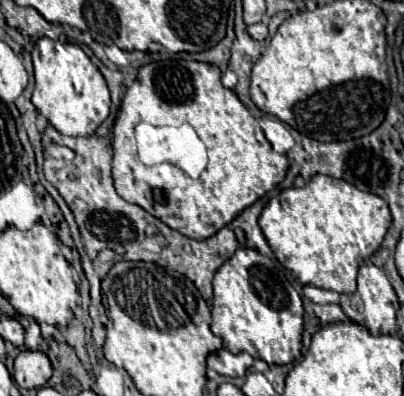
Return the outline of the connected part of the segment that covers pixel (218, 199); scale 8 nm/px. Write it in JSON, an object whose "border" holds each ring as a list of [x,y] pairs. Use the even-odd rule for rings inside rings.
{"border":[[[171,59],[143,65],[137,79],[123,95],[121,109],[113,125],[111,145],[115,191],[125,201],[143,207],[171,229],[191,239],[207,239],[215,235],[243,209],[253,205],[267,191],[275,189],[289,169],[287,157],[271,149],[259,123],[251,117],[239,97],[221,85],[219,67],[199,61]],[[183,121],[197,131],[209,151],[209,165],[201,173],[201,179],[189,179],[189,175],[181,175],[181,171],[169,171],[169,163],[161,167],[145,167],[139,161],[141,147],[135,145],[135,137],[149,137],[149,127]]]}

